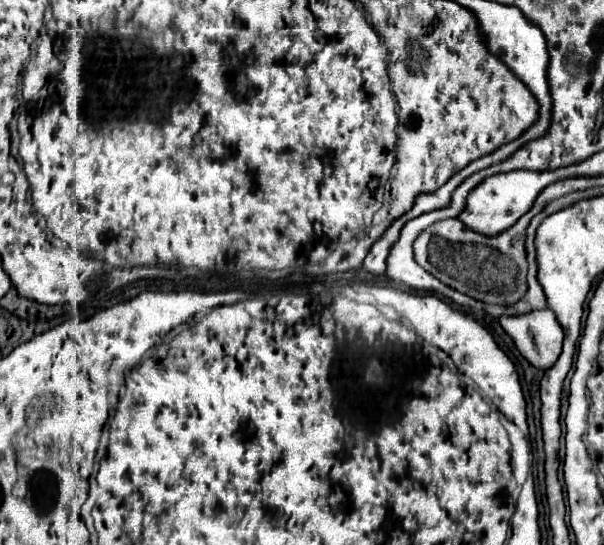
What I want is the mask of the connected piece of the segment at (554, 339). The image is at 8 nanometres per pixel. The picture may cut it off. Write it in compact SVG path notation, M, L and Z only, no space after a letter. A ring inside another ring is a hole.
M550 308L520 316L502 316L500 326L532 366L546 370L558 360L564 330Z

